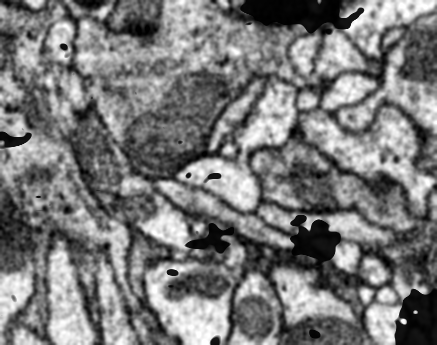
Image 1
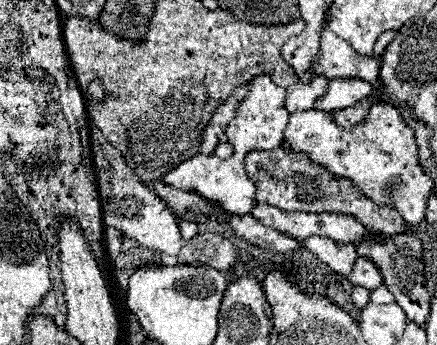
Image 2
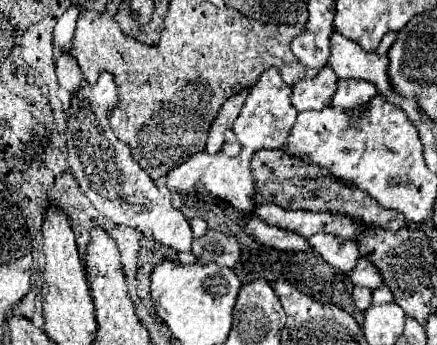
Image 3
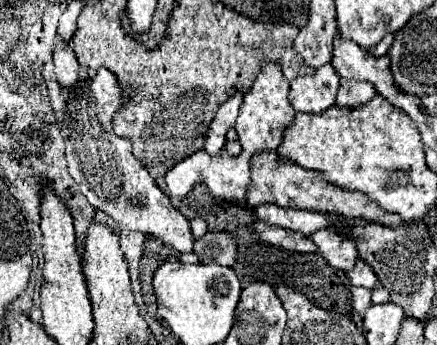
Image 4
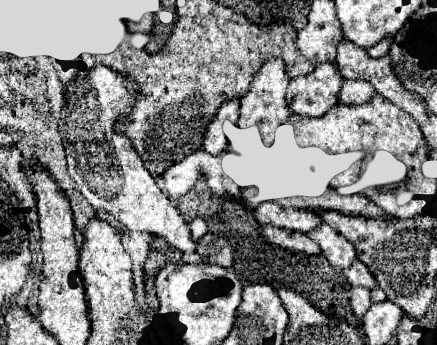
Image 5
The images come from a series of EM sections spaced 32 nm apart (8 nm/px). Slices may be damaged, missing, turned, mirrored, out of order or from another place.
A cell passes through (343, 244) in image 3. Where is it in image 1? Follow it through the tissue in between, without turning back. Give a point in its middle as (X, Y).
(345, 257)

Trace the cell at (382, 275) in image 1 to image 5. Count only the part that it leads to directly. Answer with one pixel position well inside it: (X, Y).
(358, 275)

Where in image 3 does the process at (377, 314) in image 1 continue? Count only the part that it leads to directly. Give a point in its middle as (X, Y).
(383, 323)

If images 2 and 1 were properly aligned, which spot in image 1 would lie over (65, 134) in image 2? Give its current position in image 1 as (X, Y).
(54, 136)

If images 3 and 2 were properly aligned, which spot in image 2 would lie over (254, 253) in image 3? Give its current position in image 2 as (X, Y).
(247, 254)

